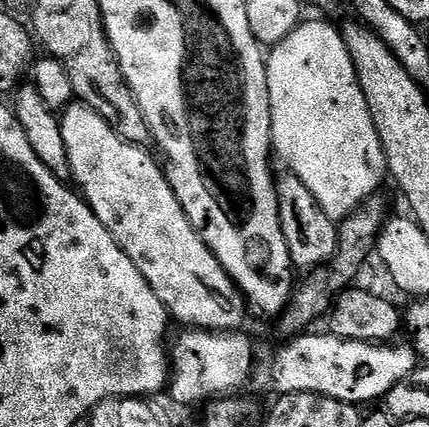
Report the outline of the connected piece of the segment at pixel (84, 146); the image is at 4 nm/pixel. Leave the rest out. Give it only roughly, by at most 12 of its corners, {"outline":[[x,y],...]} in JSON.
{"outline":[[96,109],[61,112],[69,172],[167,311],[233,331],[245,295],[165,170]]}

